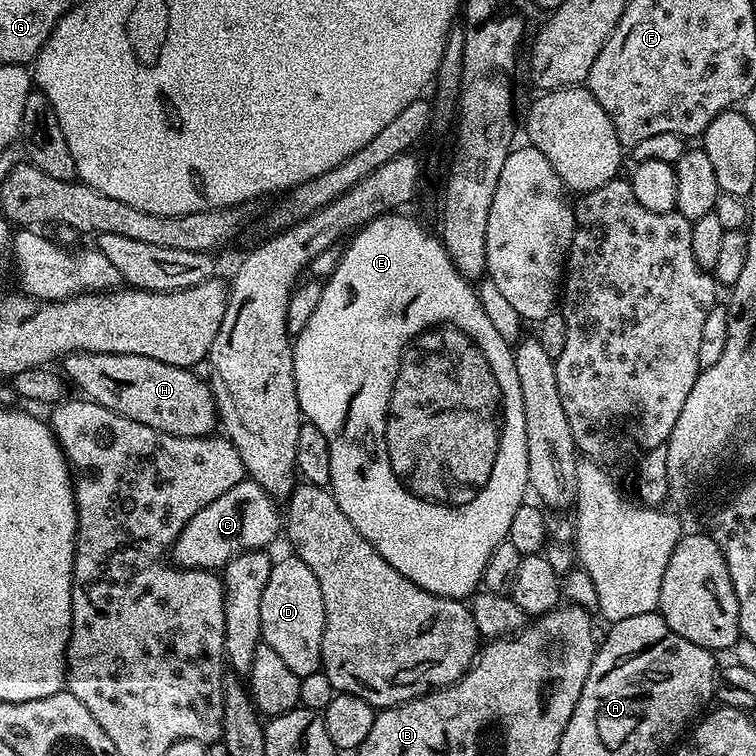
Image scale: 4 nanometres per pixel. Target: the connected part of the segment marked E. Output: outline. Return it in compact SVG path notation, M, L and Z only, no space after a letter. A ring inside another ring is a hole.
M408 214L377 216L347 241L348 249L345 247L341 251L337 268L323 281L322 298L318 298L318 307L314 314L310 314L310 322L306 322L302 331L295 333L292 345L294 382L301 417L307 423L316 424L318 430L326 434L330 450L330 491L338 506L342 506L342 514L354 522L354 530L358 530L358 534L362 534L362 538L366 538L366 542L370 542L370 546L374 546L374 550L378 550L378 554L382 554L398 574L410 578L410 582L422 586L422 590L467 601L481 587L486 562L490 562L494 546L508 539L510 522L518 506L525 503L524 491L527 493L530 488L522 391L513 349L509 341L494 330L490 318L486 318L486 310L482 310L480 293L473 281L457 270L447 246L433 229L431 232L414 217L404 215Z

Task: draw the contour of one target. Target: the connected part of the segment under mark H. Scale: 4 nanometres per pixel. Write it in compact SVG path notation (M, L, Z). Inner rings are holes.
M71 352L69 356L63 357L62 364L64 364L62 372L67 383L71 387L73 384L83 399L92 400L106 410L114 410L114 414L125 416L134 422L142 422L142 426L150 426L154 430L186 438L210 436L217 431L218 417L212 385L205 377L203 380L199 376L199 371L170 366L166 362L158 362L158 358L146 358L142 354Z

